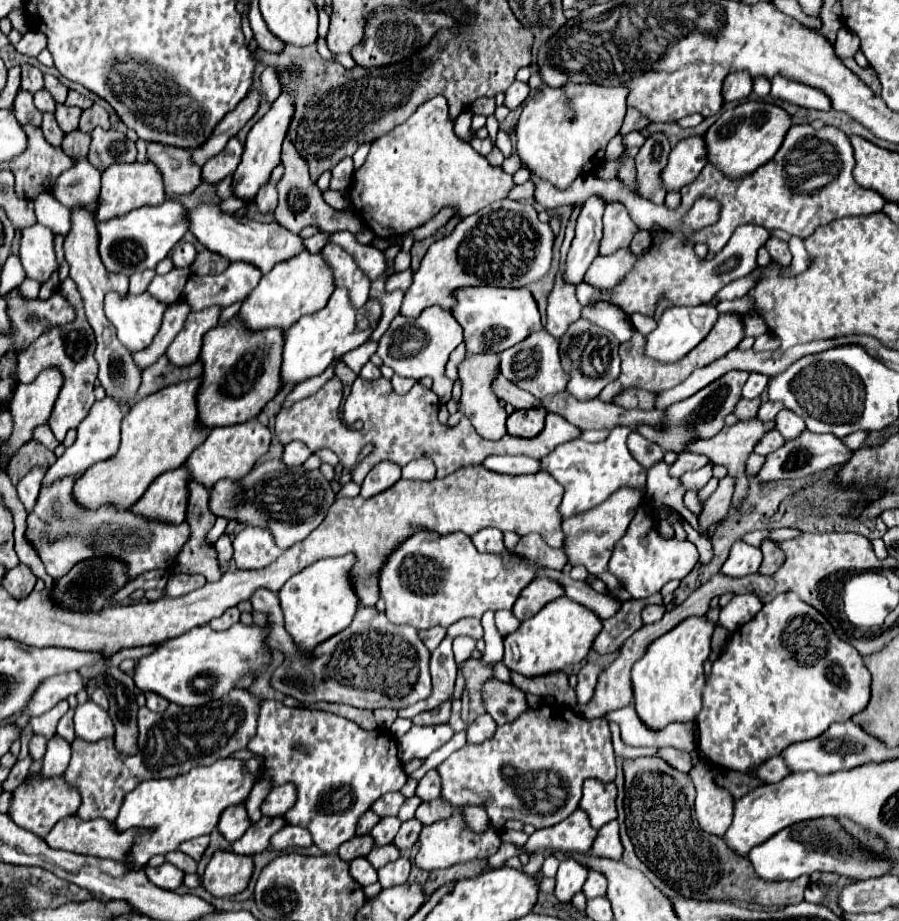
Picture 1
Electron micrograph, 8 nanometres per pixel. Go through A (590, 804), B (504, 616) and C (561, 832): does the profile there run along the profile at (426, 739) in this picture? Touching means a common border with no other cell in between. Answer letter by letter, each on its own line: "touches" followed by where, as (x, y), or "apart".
A: apart
B: apart
C: apart

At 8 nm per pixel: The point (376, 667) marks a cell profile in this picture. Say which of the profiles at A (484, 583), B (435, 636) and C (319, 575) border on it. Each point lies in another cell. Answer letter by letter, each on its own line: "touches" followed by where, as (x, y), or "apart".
A: touches (399, 625)
B: touches (422, 642)
C: touches (320, 641)

